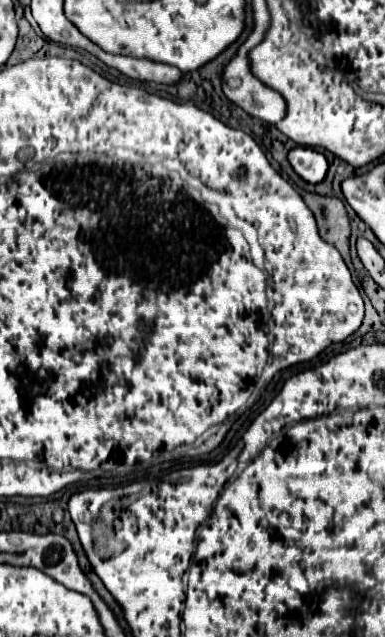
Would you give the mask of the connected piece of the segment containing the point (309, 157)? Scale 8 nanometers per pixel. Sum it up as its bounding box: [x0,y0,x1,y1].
[289,147,327,183]

